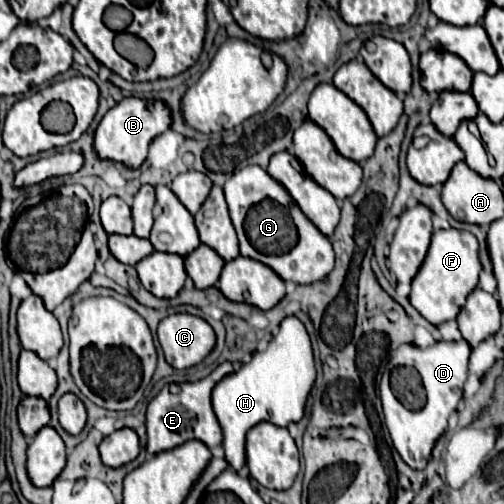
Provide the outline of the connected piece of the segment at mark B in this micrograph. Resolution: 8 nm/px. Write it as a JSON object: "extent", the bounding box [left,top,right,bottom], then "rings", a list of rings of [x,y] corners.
{"extent":[94,97,172,167],"rings":[[[124,97],[100,121],[94,137],[94,149],[102,159],[112,159],[128,167],[140,167],[148,155],[148,145],[152,143],[152,139],[164,133],[170,125],[172,125],[172,115],[170,115],[170,107],[164,101]]]}

